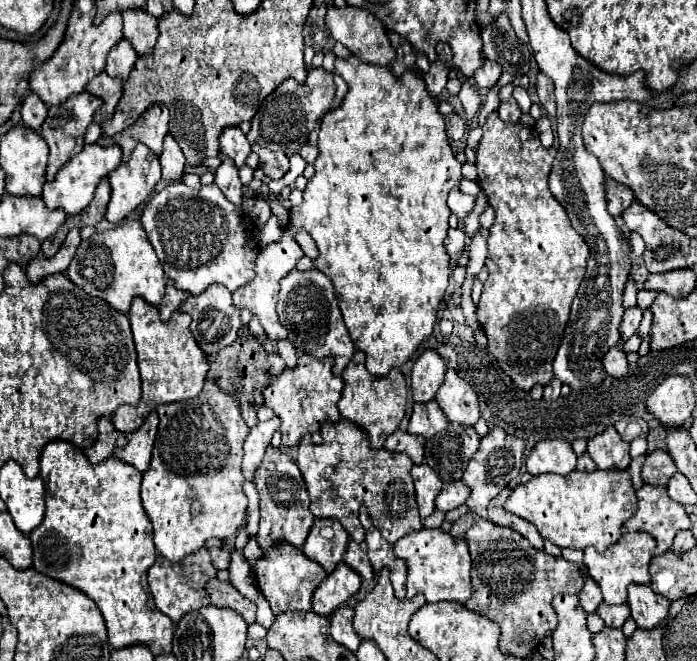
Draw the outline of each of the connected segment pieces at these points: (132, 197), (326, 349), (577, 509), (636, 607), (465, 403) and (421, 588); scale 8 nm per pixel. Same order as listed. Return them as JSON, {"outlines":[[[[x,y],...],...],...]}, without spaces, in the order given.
{"outlines":[[[[138,144],[128,162],[122,162],[110,172],[112,198],[108,202],[106,220],[116,224],[136,210],[152,192],[160,180],[160,160],[150,148]]],[[[312,268],[312,270],[292,270],[280,280],[280,294],[278,294],[278,316],[280,324],[288,330],[288,340],[296,350],[308,352],[316,358],[332,356],[334,358],[334,372],[340,376],[346,368],[348,360],[354,354],[352,340],[348,336],[348,330],[342,320],[342,312],[338,308],[338,300],[334,294],[332,280]]],[[[572,470],[568,476],[560,474],[538,474],[530,482],[516,486],[506,500],[508,512],[532,522],[538,532],[552,544],[564,548],[586,548],[594,546],[604,552],[622,536],[622,524],[636,508],[636,488],[630,478],[630,470],[594,470],[578,472]]],[[[648,584],[628,586],[628,606],[638,628],[654,628],[668,614],[670,600],[652,592]]],[[[446,362],[446,376],[436,392],[436,402],[444,410],[450,422],[474,426],[480,418],[478,394],[474,388],[458,376],[458,372]]],[[[420,528],[402,536],[394,544],[394,554],[408,564],[408,580],[406,580],[406,598],[414,598],[418,592],[426,596],[428,602],[438,600],[456,600],[464,604],[472,594],[470,586],[470,554],[468,544],[462,538],[454,538],[442,528]]]]}

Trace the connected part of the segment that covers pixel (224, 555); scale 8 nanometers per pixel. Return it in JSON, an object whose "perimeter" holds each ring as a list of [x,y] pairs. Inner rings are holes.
{"perimeter":[[[210,548],[208,550],[210,552],[210,558],[212,558],[212,564],[216,566],[216,568],[228,568],[228,562],[230,562],[230,554],[226,552],[226,550],[222,550],[222,548]]]}

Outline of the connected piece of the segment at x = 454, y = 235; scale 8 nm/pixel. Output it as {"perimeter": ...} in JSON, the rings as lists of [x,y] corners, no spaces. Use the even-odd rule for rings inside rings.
{"perimeter":[[[450,228],[448,230],[448,236],[444,240],[444,248],[446,248],[448,256],[454,256],[454,254],[464,250],[464,238],[466,238],[466,234],[460,228],[454,228],[454,230]]]}

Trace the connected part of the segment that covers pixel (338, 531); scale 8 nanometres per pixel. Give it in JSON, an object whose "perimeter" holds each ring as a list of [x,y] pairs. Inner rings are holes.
{"perimeter":[[[316,518],[314,526],[302,546],[302,552],[318,562],[326,572],[332,572],[342,560],[342,554],[348,546],[348,532],[338,520]]]}

